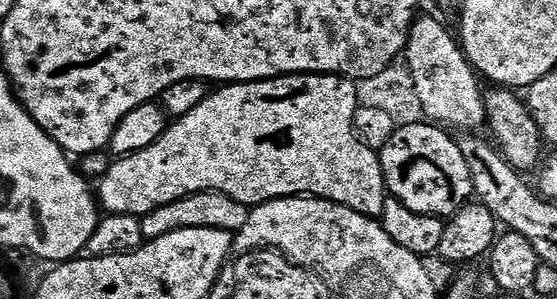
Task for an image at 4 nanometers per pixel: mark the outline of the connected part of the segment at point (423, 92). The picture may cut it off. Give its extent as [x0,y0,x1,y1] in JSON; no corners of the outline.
[403,16,486,132]

